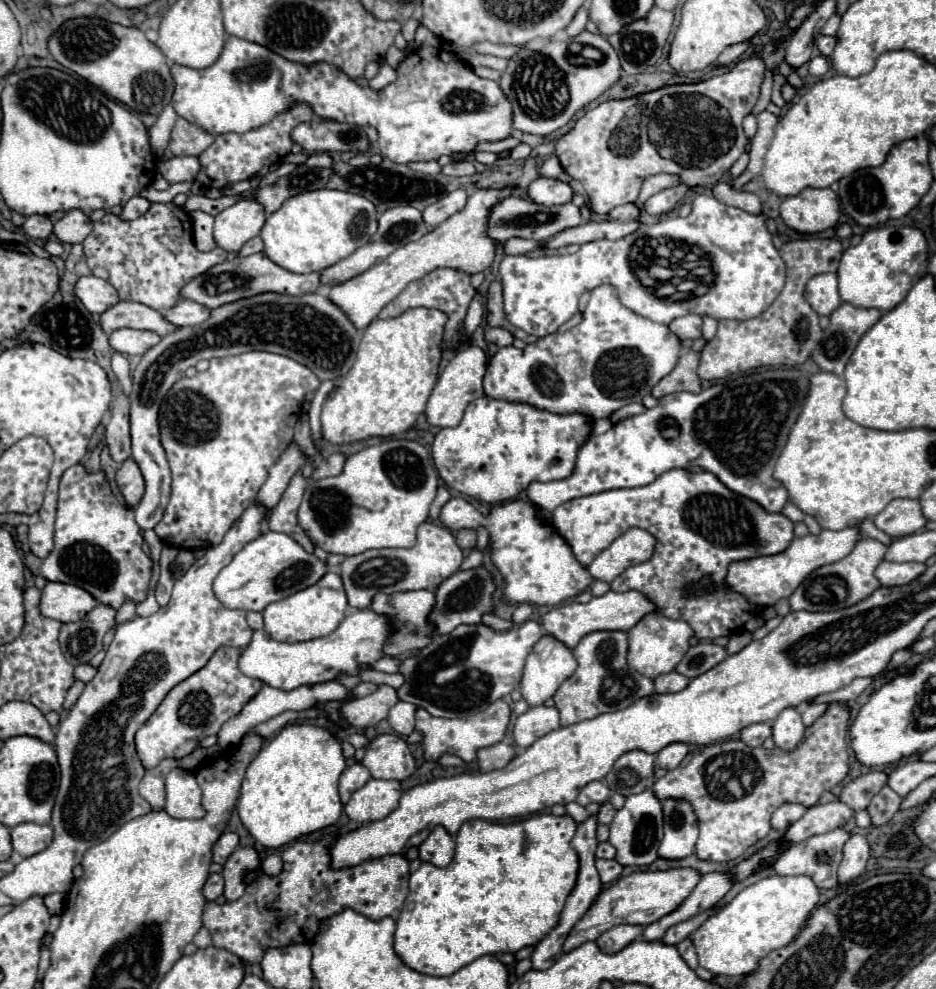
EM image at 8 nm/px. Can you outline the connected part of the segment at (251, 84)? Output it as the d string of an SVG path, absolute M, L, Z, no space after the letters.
M228 36L220 58L212 66L204 70L194 70L188 66L174 64L172 76L176 82L172 96L172 106L176 114L186 120L192 120L192 124L200 124L200 128L208 128L208 132L212 132L214 136L226 132L242 134L260 128L268 124L274 116L298 104L308 104L312 112L324 120L376 128L378 138L382 140L382 156L390 158L396 164L408 164L412 160L438 160L442 154L472 152L480 140L502 140L512 130L512 104L508 104L498 84L492 80L478 78L472 72L472 66L458 62L444 48L420 48L416 52L410 52L398 66L398 80L378 92L370 86L356 84L334 64L298 64L282 58L266 46L236 36Z

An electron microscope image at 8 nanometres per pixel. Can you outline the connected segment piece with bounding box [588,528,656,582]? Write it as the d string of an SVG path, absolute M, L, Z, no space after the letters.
M630 528L590 562L588 572L594 580L612 582L626 568L646 562L654 552L654 544L652 534L642 528Z

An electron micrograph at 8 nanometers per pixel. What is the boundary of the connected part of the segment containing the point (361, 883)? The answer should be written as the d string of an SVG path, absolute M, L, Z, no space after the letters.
M322 838L320 842L294 842L290 844L284 854L284 868L278 876L266 876L260 874L252 884L248 884L246 894L236 900L236 902L226 902L226 904L214 904L206 902L202 922L212 934L214 946L224 948L244 962L260 962L262 954L266 948L284 948L294 942L312 942L320 920L334 916L340 912L340 908L352 908L372 920L382 920L386 916L398 918L402 904L408 894L408 860L404 856L384 856L380 860L370 860L364 864L358 864L354 868L342 868L342 870L332 870L330 868L330 856L328 856L328 846L332 838Z

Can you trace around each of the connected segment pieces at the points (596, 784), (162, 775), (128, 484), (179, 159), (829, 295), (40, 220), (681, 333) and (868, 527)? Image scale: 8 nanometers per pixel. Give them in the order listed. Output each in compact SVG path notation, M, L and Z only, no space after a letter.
M594 780L594 782L586 784L586 786L580 790L576 802L578 802L580 806L588 806L588 804L592 804L592 802L602 804L602 802L606 802L608 798L610 798L610 788L606 786L606 782Z
M168 758L162 760L156 768L146 770L142 782L140 782L140 796L154 808L154 810L162 810L164 802L166 802L166 794L164 794L164 780L168 776L170 770L178 768L176 760Z
M128 458L122 462L122 468L116 474L118 488L130 506L136 506L144 496L144 478L138 464Z
M174 156L158 164L162 176L172 182L192 182L200 172L200 162L196 156Z
M818 274L810 278L804 296L820 316L830 316L842 304L836 274Z
M32 214L26 218L26 222L22 224L22 230L32 238L32 240L46 240L52 236L52 222L48 220L48 216L40 216L40 214Z
M686 314L686 316L680 316L670 322L670 330L682 340L702 338L700 328L702 328L702 316L698 316L698 314Z
M866 518L866 520L862 522L862 526L860 526L858 532L860 532L862 538L876 538L876 540L880 540L880 542L884 542L884 544L890 544L890 542L892 542L892 538L890 538L888 534L880 532L870 518Z

